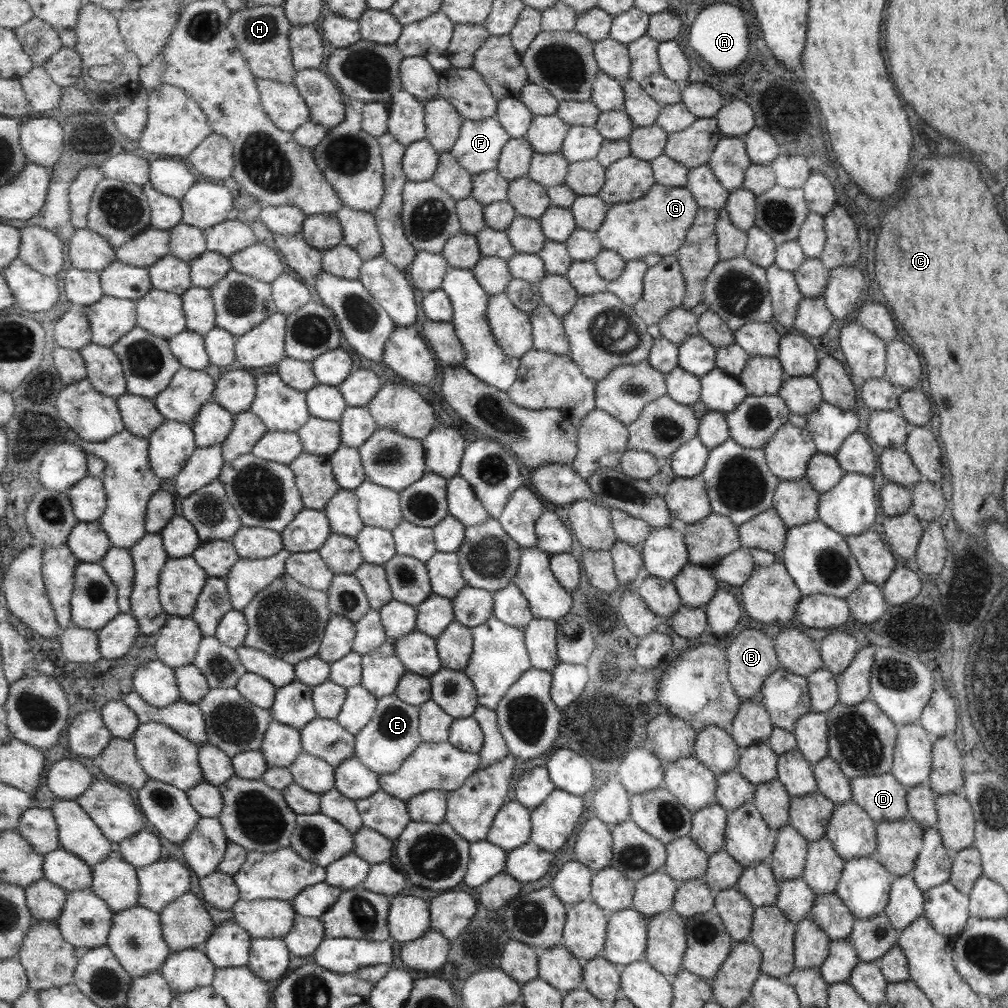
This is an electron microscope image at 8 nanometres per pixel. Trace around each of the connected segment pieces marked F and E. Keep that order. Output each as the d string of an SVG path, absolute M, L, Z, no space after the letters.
M497 116L464 121L459 140L450 153L472 174L498 168L504 146L512 139Z
M396 694L378 699L378 707L373 719L359 734L356 734L356 757L371 770L379 774L393 773L401 768L408 756L411 756L424 741L420 733L420 706L403 702Z

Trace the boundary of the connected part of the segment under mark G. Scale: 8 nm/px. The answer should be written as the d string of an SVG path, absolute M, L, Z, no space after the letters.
M656 183L637 201L613 204L597 234L605 249L617 251L627 261L641 259L648 254L675 255L688 238L699 210L694 194L686 186Z

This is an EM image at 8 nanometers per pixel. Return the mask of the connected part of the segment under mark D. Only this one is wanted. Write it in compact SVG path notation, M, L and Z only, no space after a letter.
M891 773L877 776L861 776L848 779L852 802L860 806L875 823L889 822L906 818L906 791Z

